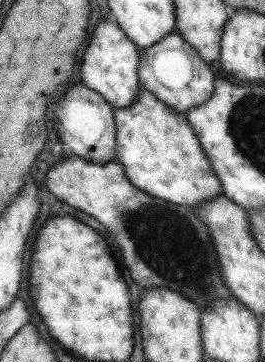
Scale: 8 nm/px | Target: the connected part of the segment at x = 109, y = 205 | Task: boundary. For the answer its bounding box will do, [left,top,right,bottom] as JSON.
[46,155,234,311]

